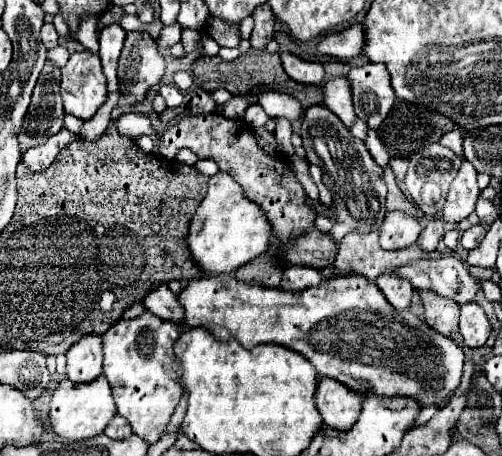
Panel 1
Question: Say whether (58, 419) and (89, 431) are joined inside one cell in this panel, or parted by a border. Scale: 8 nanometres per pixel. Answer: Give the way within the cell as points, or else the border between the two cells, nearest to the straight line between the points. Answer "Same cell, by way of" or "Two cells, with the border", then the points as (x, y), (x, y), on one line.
Same cell, by way of (88, 422)

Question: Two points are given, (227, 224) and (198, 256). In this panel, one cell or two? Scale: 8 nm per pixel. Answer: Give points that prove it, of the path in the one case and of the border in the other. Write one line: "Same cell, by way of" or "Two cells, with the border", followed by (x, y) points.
Same cell, by way of (221, 247)

